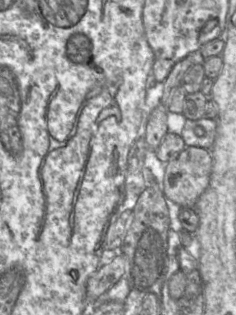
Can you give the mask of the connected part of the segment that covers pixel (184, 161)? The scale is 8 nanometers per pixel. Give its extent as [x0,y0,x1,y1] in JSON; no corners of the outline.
[163,146,212,208]

